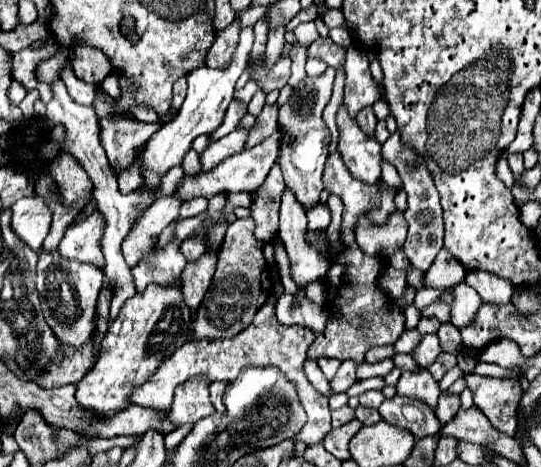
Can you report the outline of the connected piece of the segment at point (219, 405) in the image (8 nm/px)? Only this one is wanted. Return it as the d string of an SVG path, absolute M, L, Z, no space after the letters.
M214 381L210 385L210 397L212 397L212 403L216 407L218 413L224 413L224 403L222 403L222 395L224 395L224 389L226 389L228 383L222 383L222 381Z

